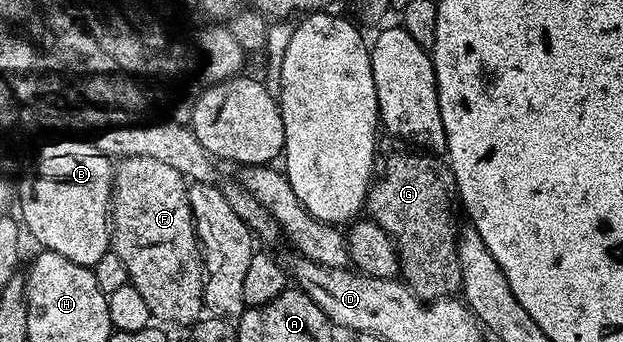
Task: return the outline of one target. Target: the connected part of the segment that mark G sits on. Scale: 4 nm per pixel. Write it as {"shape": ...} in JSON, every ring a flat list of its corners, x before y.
{"shape":[[408,152,412,154,392,154,389,156,388,159,384,162,384,171,379,171,378,177,373,181,372,185,368,188,368,200,366,203,366,214,371,221,376,222,378,225,384,229,385,232,392,237,392,241,396,243,396,254,400,258,400,268,402,271,402,281,404,285,409,286,417,296,422,300,435,300,437,298,451,298,453,296,459,295,461,293,460,289,460,281,462,280,462,268,460,267,460,261,458,260,458,225,456,226,456,210,458,214,458,206,457,203,454,201,454,195,456,194,456,177,452,175,452,168,448,165,447,161,443,157,440,156,433,156,431,153,428,152]]}

